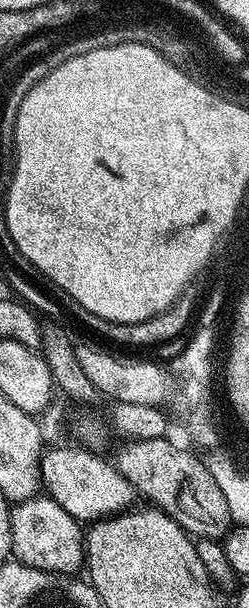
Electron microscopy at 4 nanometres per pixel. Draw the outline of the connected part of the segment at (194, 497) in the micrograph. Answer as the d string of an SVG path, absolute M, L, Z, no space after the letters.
M149 438L124 443L124 448L113 456L115 468L123 475L140 497L143 496L160 512L173 518L188 536L222 541L233 523L220 486L214 481L208 465L199 461L194 451L179 447L166 438Z

